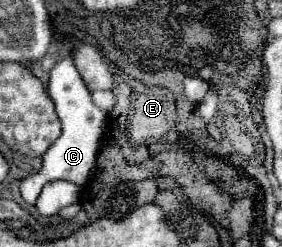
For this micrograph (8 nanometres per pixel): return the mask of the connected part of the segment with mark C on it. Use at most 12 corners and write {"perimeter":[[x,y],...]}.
{"perimeter":[[71,57],[51,69],[47,93],[63,133],[43,169],[21,179],[35,205],[45,183],[85,185],[109,115],[91,101]]}

